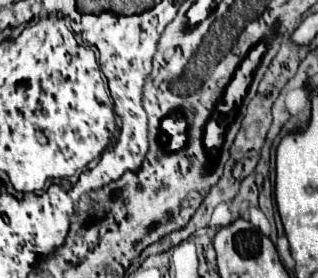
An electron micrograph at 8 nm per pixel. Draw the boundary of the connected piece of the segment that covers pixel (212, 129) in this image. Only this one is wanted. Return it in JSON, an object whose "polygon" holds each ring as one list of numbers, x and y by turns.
{"polygon":[[209,123,207,131,205,131,205,145,207,149,213,153,215,149,219,149,223,143,223,127,219,127,219,123]]}

